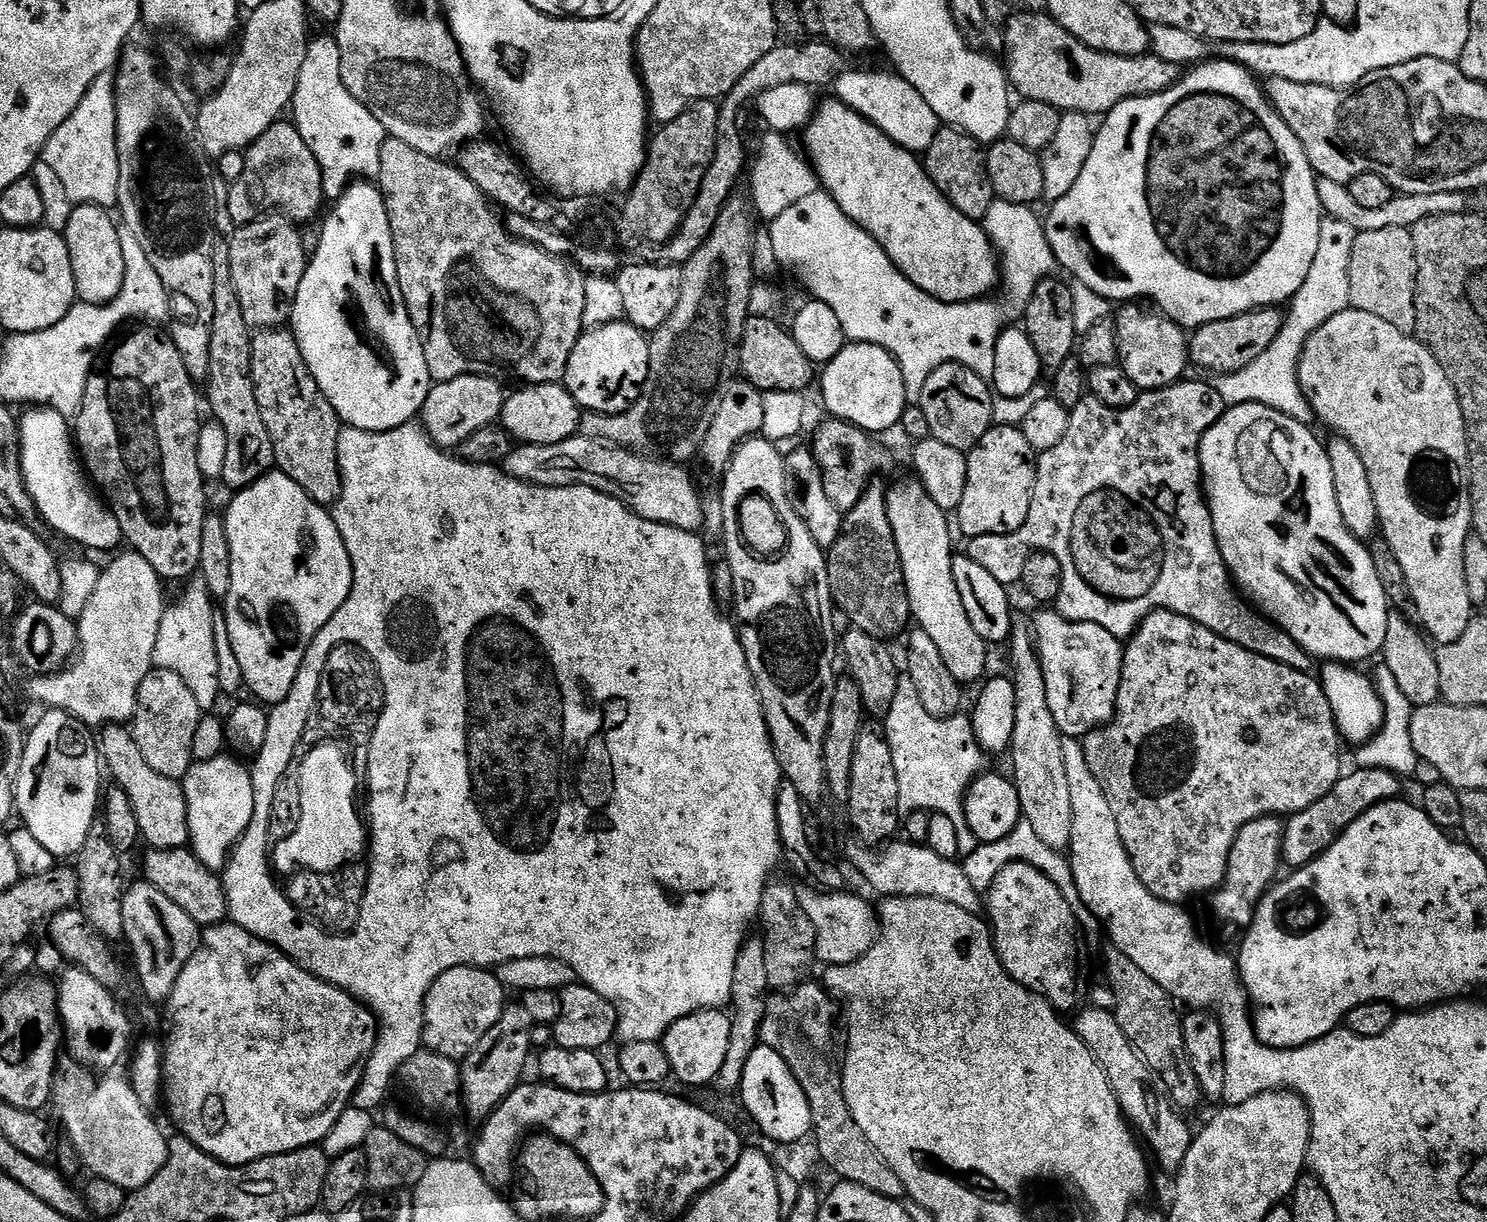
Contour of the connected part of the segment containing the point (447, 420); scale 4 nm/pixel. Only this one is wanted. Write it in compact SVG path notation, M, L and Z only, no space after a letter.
M459 376L450 382L433 383L422 409L422 427L429 439L441 450L456 450L474 430L495 425L506 399L503 386L499 379L490 376Z

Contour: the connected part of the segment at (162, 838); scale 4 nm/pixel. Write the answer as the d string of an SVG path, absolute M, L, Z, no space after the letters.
M109 724L99 733L98 747L103 767L113 776L115 787L126 790L130 798L130 806L134 806L134 814L138 818L140 839L149 849L174 850L188 844L188 815L186 814L186 794L184 785L179 780L166 778L166 774L158 774L154 766L142 758L142 750L138 750L138 742L127 727Z

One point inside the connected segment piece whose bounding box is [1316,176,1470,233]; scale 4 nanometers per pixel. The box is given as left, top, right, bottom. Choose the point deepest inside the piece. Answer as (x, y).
(1402, 211)

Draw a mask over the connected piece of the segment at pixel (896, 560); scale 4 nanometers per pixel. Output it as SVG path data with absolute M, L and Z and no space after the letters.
M880 478L873 479L868 485L854 510L844 513L840 537L832 548L827 549L826 559L835 607L848 615L848 624L853 629L889 638L909 627L912 607L898 546L894 542L894 530L890 530L888 488Z

